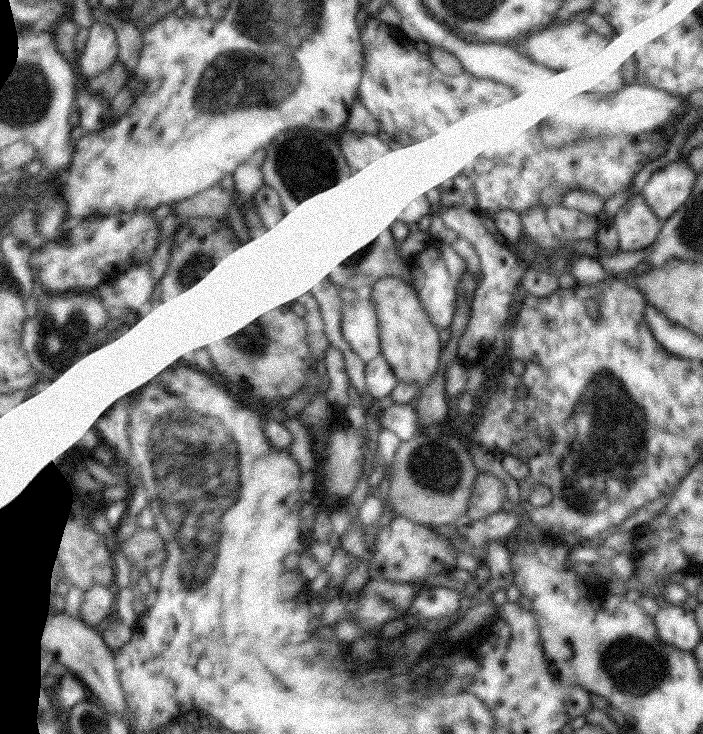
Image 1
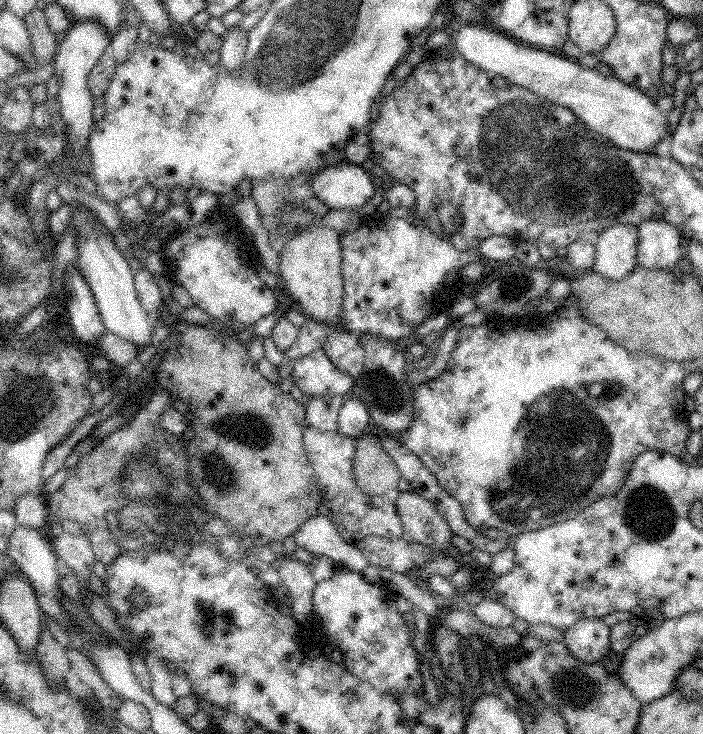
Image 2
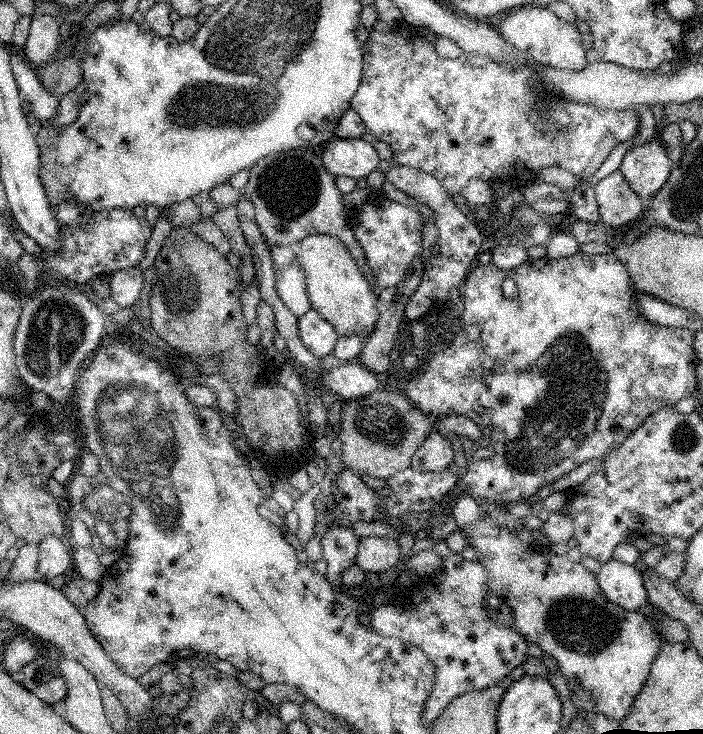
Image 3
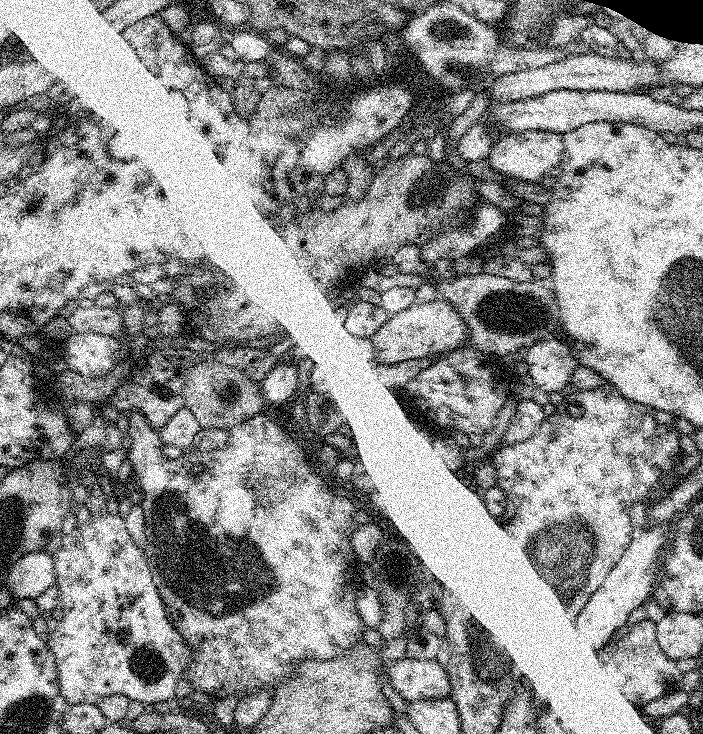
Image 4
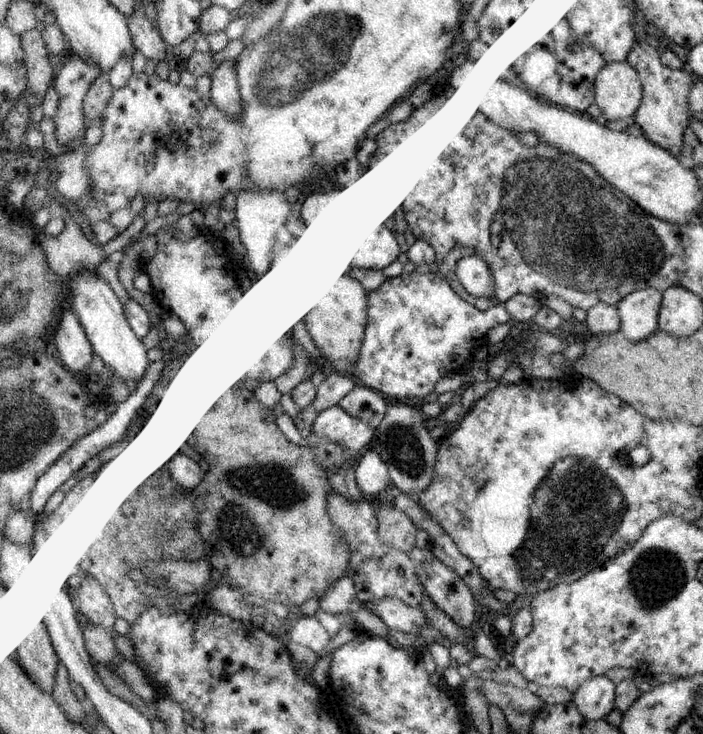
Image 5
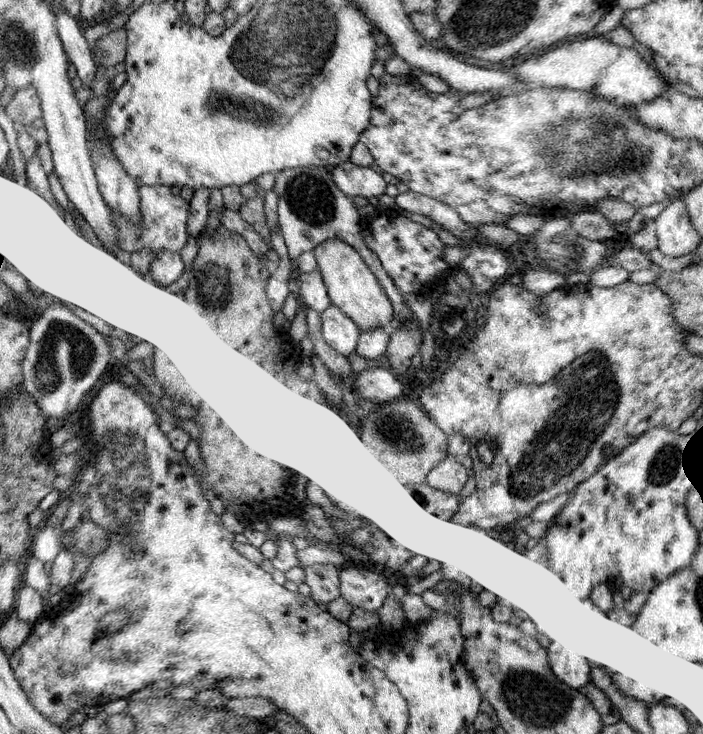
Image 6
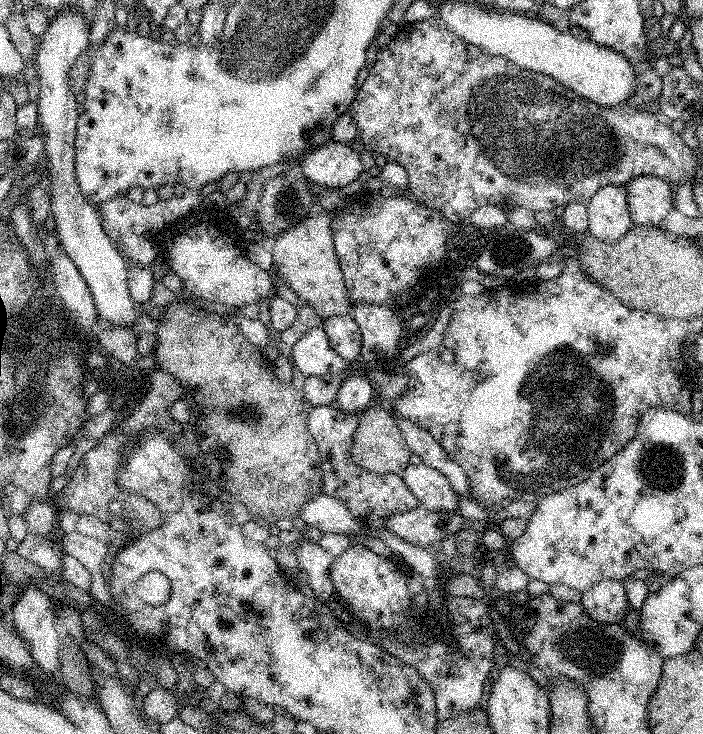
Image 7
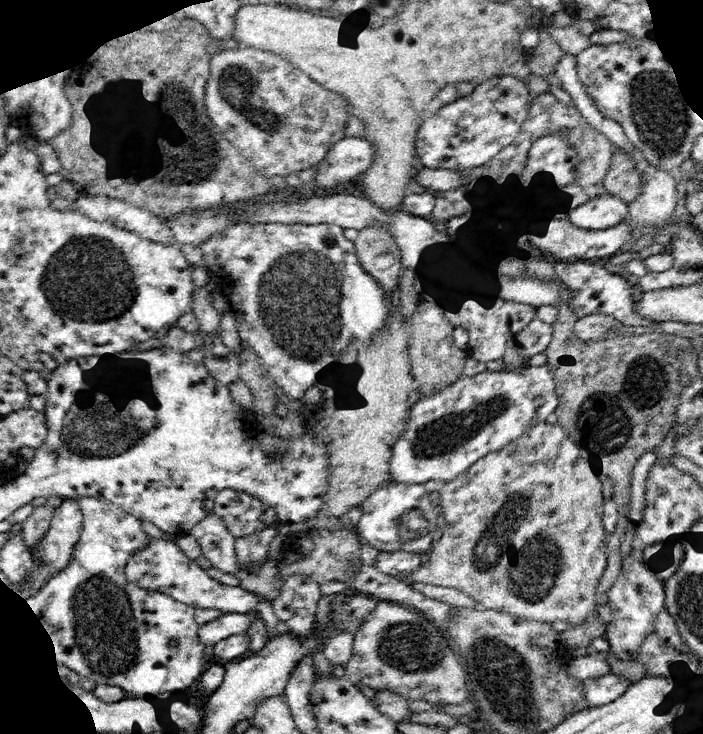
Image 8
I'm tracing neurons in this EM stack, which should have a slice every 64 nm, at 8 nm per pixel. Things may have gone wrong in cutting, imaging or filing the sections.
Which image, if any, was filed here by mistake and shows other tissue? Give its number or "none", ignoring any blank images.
8

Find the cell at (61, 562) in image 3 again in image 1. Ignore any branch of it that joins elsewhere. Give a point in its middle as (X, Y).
(97, 604)

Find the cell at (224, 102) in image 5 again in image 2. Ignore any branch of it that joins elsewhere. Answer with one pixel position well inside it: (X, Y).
(233, 48)

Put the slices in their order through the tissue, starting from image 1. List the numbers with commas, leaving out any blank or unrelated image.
1, 3, 6, 4, 7, 2, 5

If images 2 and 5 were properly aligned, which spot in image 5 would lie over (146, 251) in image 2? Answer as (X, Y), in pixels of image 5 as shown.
(131, 271)

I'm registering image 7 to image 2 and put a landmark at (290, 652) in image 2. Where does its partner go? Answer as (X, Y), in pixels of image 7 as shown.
(310, 633)

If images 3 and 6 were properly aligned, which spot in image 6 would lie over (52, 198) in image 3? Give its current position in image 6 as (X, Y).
(94, 169)

